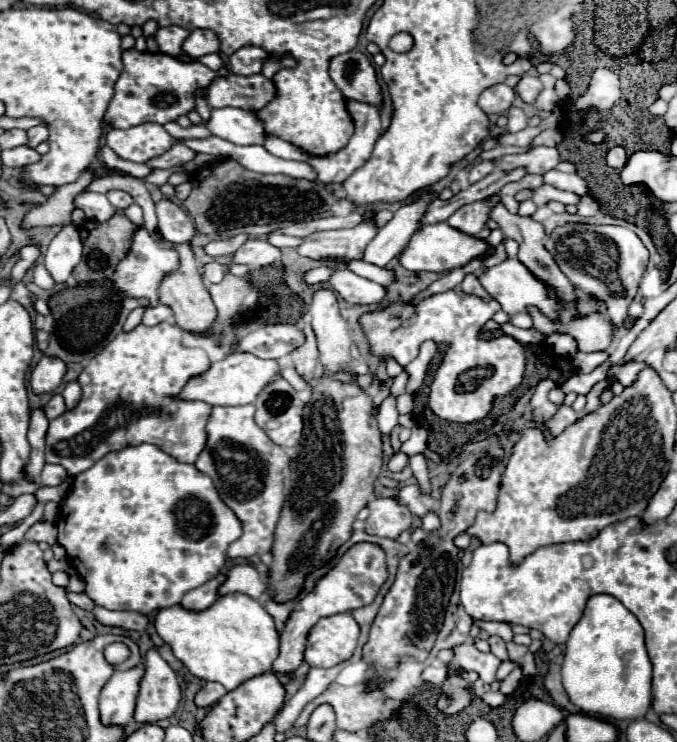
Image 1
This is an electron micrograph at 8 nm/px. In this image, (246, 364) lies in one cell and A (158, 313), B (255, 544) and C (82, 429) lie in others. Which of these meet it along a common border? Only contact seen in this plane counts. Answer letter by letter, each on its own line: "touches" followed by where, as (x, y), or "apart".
A: apart
B: touches (233, 406)
C: touches (192, 400)

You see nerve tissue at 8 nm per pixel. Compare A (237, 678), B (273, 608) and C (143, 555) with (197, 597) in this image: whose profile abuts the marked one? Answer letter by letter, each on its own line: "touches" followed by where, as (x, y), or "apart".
A: touches (198, 609)
B: apart
C: touches (199, 586)

